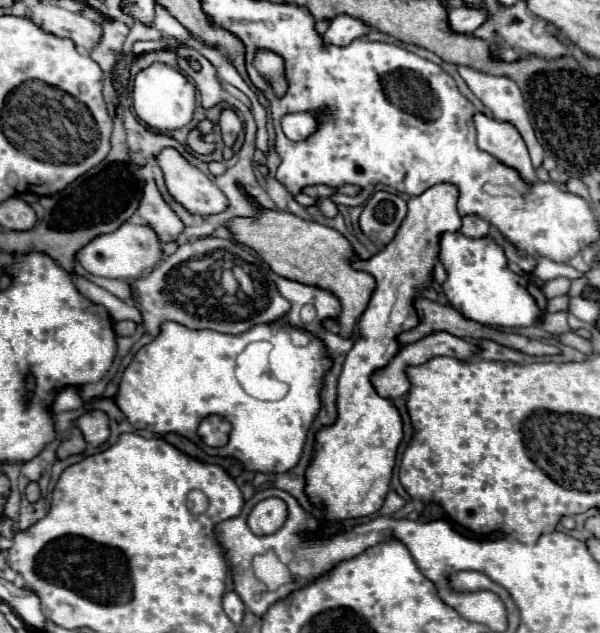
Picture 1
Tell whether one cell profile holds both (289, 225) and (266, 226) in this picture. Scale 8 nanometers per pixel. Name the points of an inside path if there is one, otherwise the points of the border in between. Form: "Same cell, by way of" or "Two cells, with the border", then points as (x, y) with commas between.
Same cell, by way of (276, 229)

